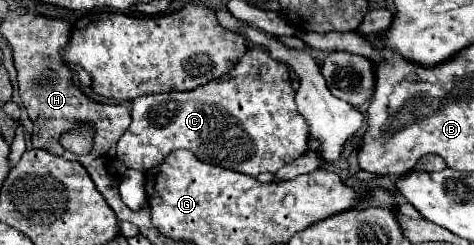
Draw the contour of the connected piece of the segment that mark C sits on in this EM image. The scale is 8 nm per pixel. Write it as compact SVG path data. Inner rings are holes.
M255 45L251 49L247 49L247 53L241 57L241 63L237 63L225 77L219 77L219 79L213 79L197 89L191 89L191 91L169 91L169 93L153 93L153 95L145 95L145 97L137 97L133 101L133 109L131 109L131 125L129 129L125 131L125 135L119 139L117 143L117 157L125 163L125 167L131 167L131 169L139 169L139 171L147 171L155 165L161 163L161 159L177 149L189 149L193 151L201 161L207 161L211 165L219 165L223 169L231 169L231 171L237 171L237 173L245 173L245 175L251 175L251 177L257 177L259 173L275 173L277 169L281 169L283 165L287 165L289 161L295 161L297 157L301 157L305 151L307 151L307 143L309 143L309 135L307 135L307 123L303 121L303 117L299 115L297 111L297 105L295 105L295 89L291 85L291 69L285 65L285 63L279 63L275 61L263 47Z

